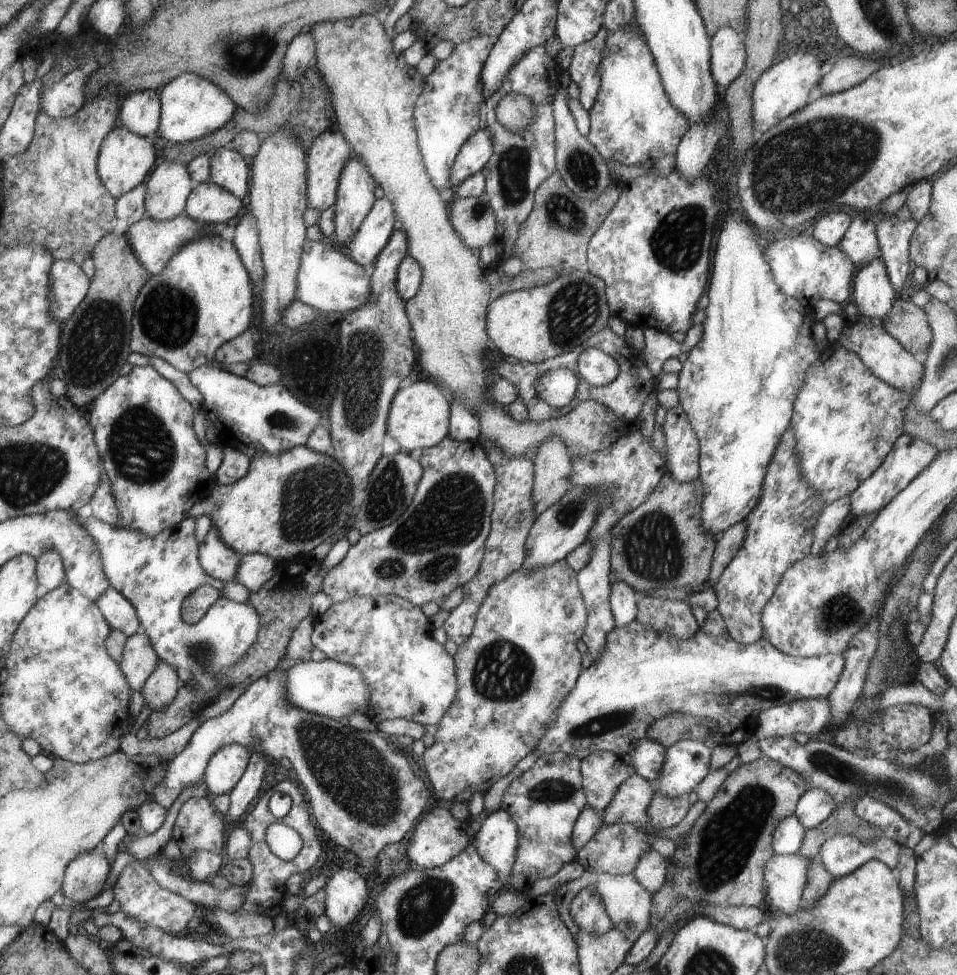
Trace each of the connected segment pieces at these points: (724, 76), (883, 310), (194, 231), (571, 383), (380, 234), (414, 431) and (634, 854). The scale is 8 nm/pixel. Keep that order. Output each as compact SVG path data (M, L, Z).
M722 27L711 36L711 73L721 90L740 76L746 55L741 34L732 27Z
M881 258L860 268L853 282L854 304L864 318L881 320L892 308L893 301L898 298Z
M179 217L165 221L143 218L141 221L131 224L129 230L125 230L123 233L128 236L132 250L134 250L138 260L146 267L146 270L149 270L150 276L162 272L166 263L183 244L192 239L201 238L202 235L218 234L214 231L214 225L203 225L197 220Z
M552 369L537 378L535 390L548 406L559 409L574 400L578 381L578 376L570 369Z
M389 198L377 199L352 242L344 246L345 254L362 266L371 267L395 231L397 214Z
M427 379L401 388L392 399L389 410L388 431L402 450L410 453L416 448L427 449L436 446L449 434L450 401L442 392L441 385Z
M632 823L603 824L600 830L577 852L575 866L597 873L627 875L633 872L640 857L652 849L648 836Z

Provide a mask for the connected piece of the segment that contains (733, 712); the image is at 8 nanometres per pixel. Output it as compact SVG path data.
M717 608L707 613L706 620L699 625L698 632L695 632L690 638L685 639L671 637L671 634L657 631L654 627L643 625L634 619L630 624L623 627L614 627L614 630L610 631L610 634L607 636L606 646L603 646L599 654L599 659L578 675L574 690L571 690L570 694L567 694L566 698L561 702L559 709L555 712L555 719L547 723L546 732L541 738L541 742L537 744L536 749L542 751L543 754L552 754L556 751L560 751L568 756L574 755L580 760L598 751L608 751L621 757L629 757L635 751L637 744L645 738L645 734L648 728L650 728L650 725L656 722L660 717L665 717L672 713L680 713L694 717L695 719L708 719L716 723L718 725L717 731L705 742L711 749L721 744L738 746L750 737L753 726L757 722L757 716L763 710L772 708L773 706L783 705L793 700L800 700L804 697L827 697L834 690L836 683L839 681L839 676L843 671L844 665L845 660L840 653L814 657L795 657L781 653L776 647L771 645L771 642L768 641L767 638L762 638L749 645L742 645L733 638L730 638L730 635L725 629L724 619Z

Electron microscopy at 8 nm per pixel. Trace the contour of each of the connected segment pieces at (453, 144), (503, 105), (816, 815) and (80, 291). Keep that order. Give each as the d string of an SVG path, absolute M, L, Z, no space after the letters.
M482 35L455 45L451 55L423 78L422 94L415 102L414 118L423 161L433 186L445 195L447 204L455 198L450 184L455 158L466 139L482 127L484 100L481 72L493 45L493 38Z
M510 93L496 107L497 119L511 131L525 131L533 121L534 104L528 97Z
M820 787L809 788L799 799L795 808L795 815L805 829L814 828L830 814L838 810L838 804Z
M60 259L53 262L50 280L50 310L62 324L88 296L92 279L78 263Z

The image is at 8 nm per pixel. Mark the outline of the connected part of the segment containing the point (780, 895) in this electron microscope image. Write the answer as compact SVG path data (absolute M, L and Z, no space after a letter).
M772 855L764 865L766 901L774 909L792 914L802 904L807 870L812 859L796 855Z

